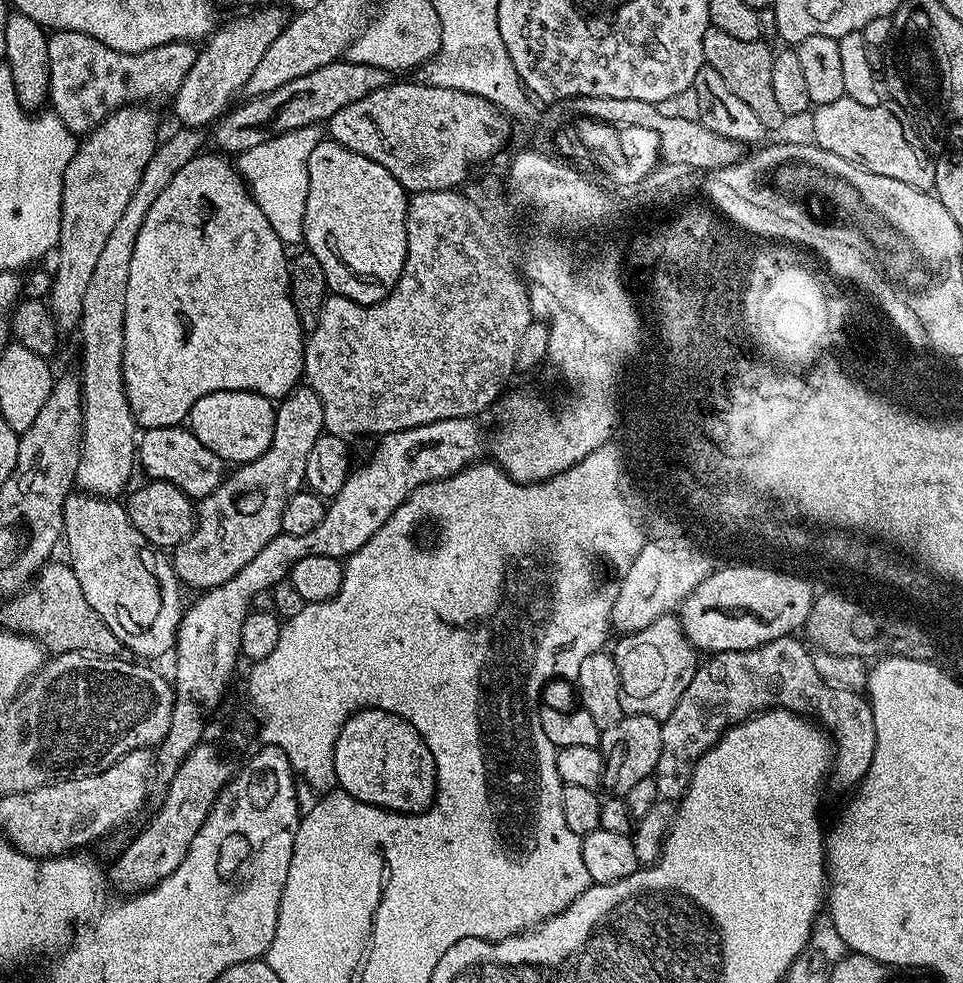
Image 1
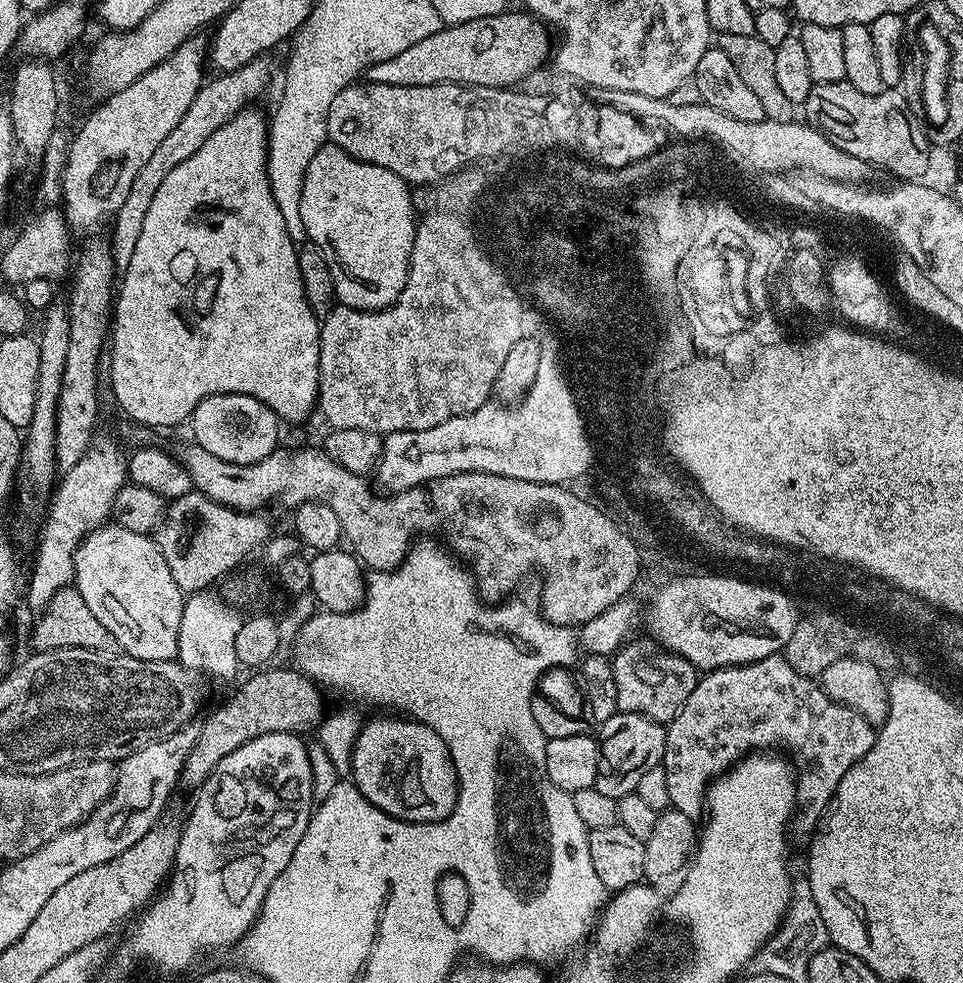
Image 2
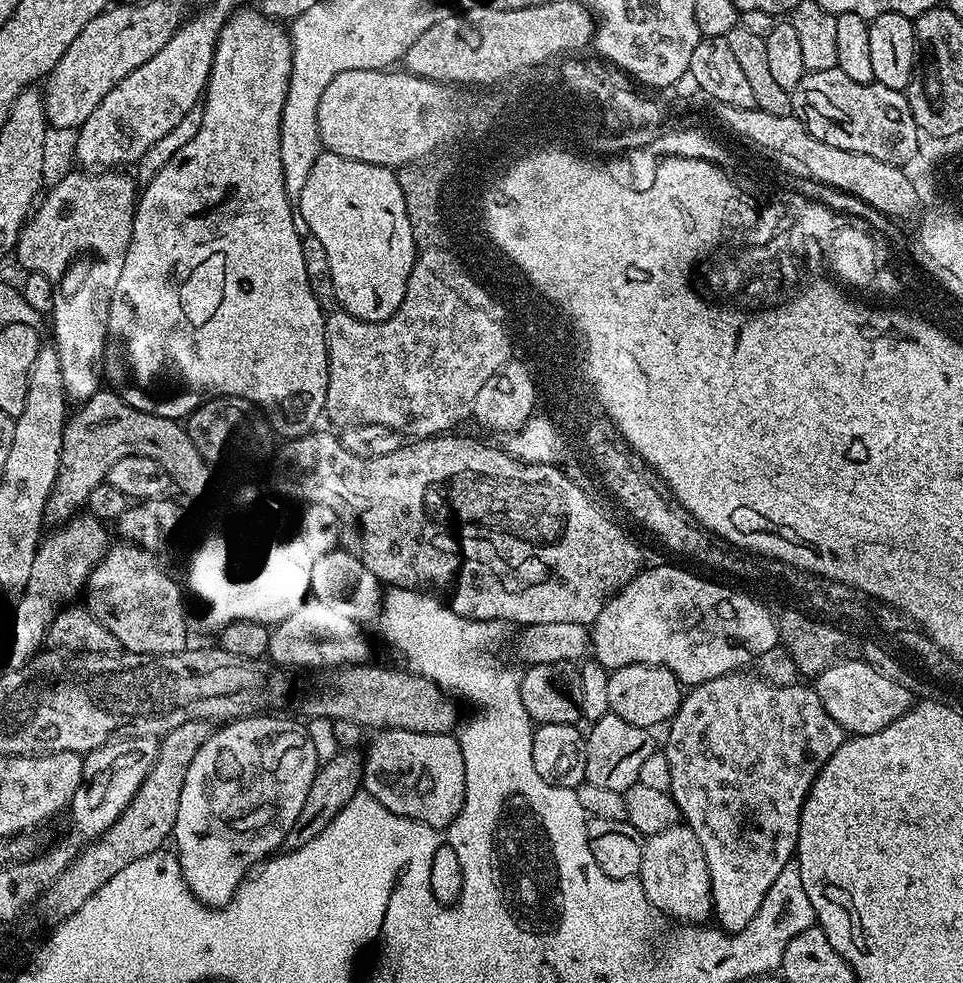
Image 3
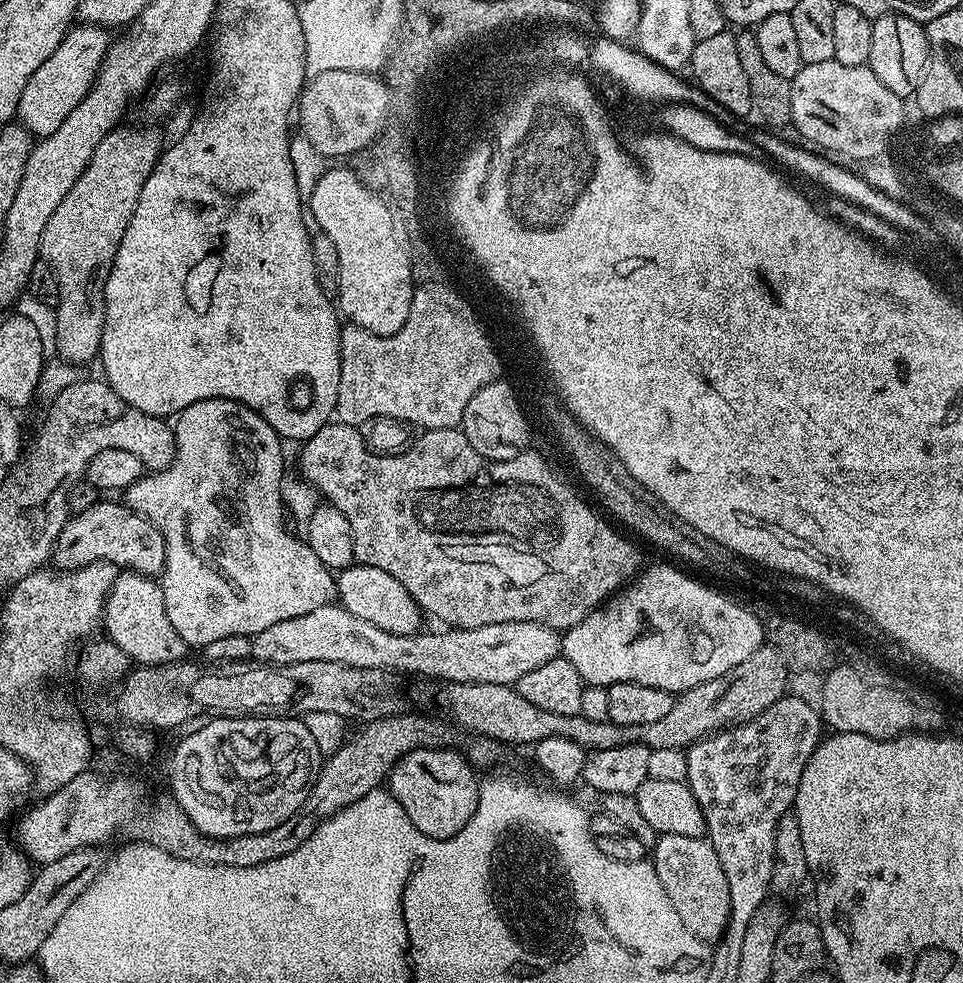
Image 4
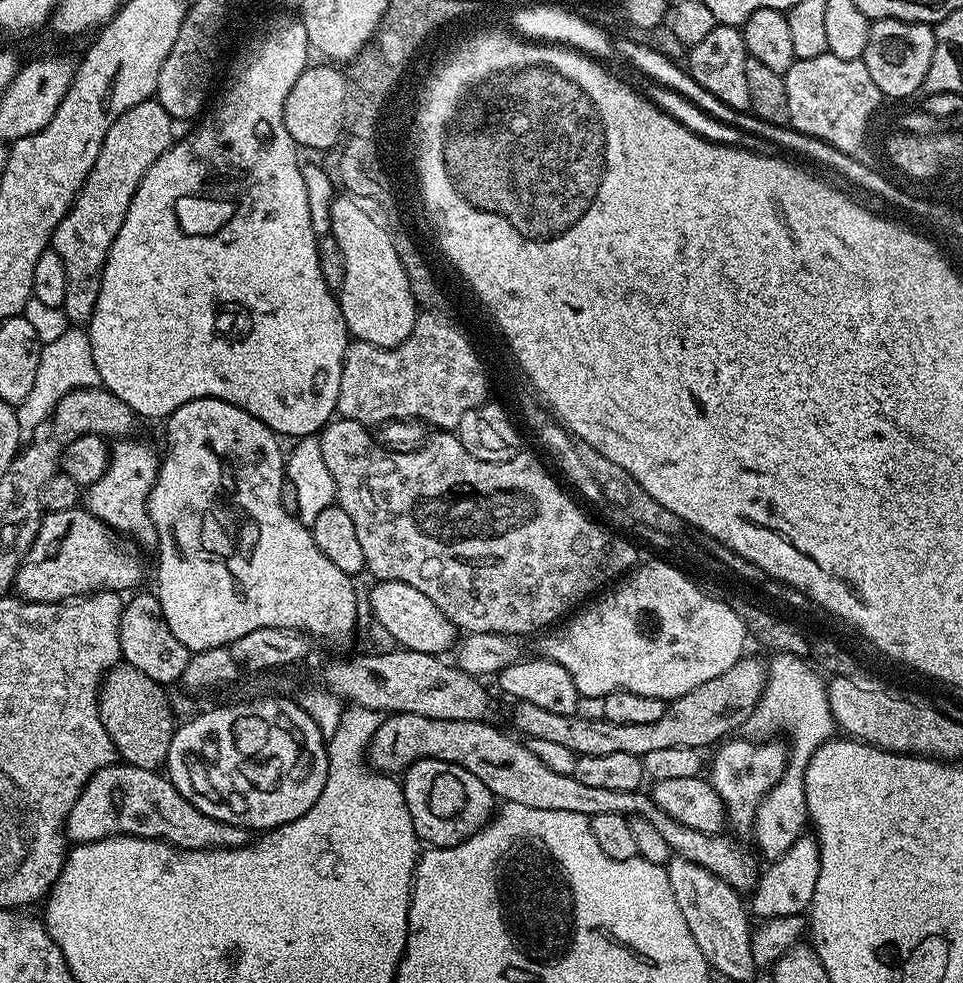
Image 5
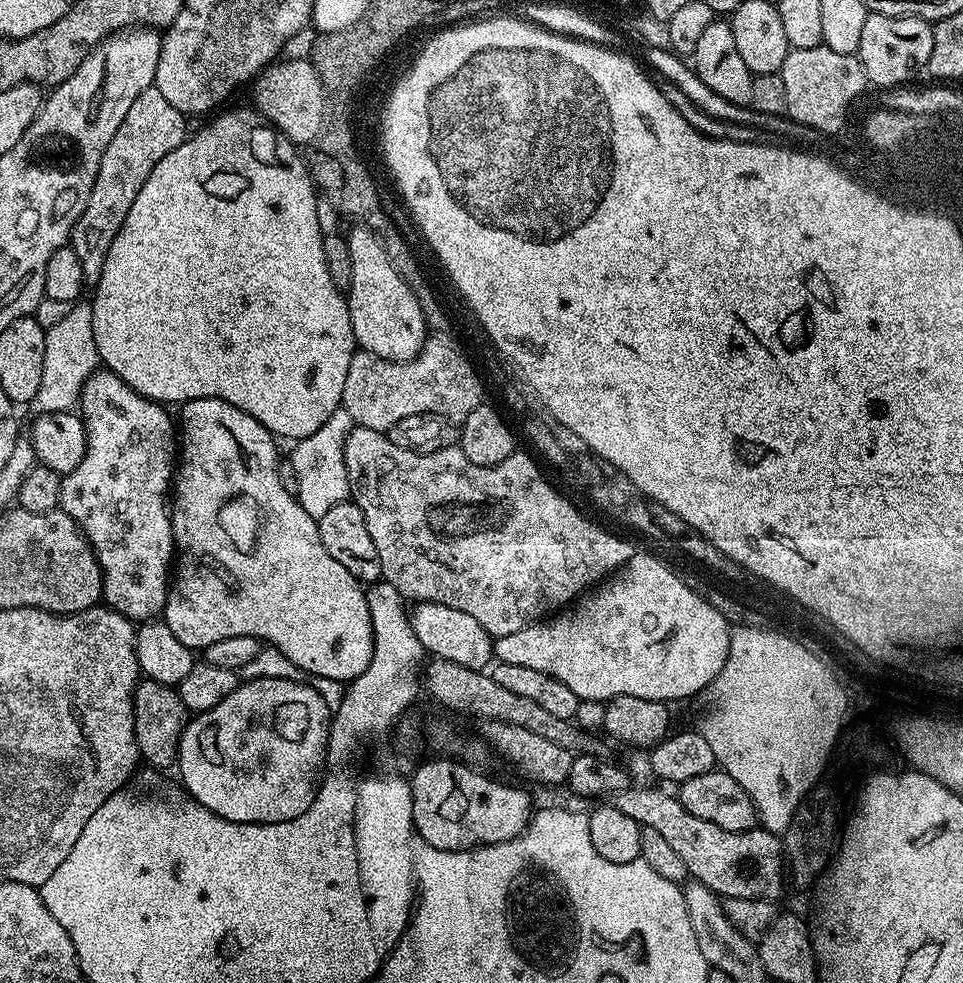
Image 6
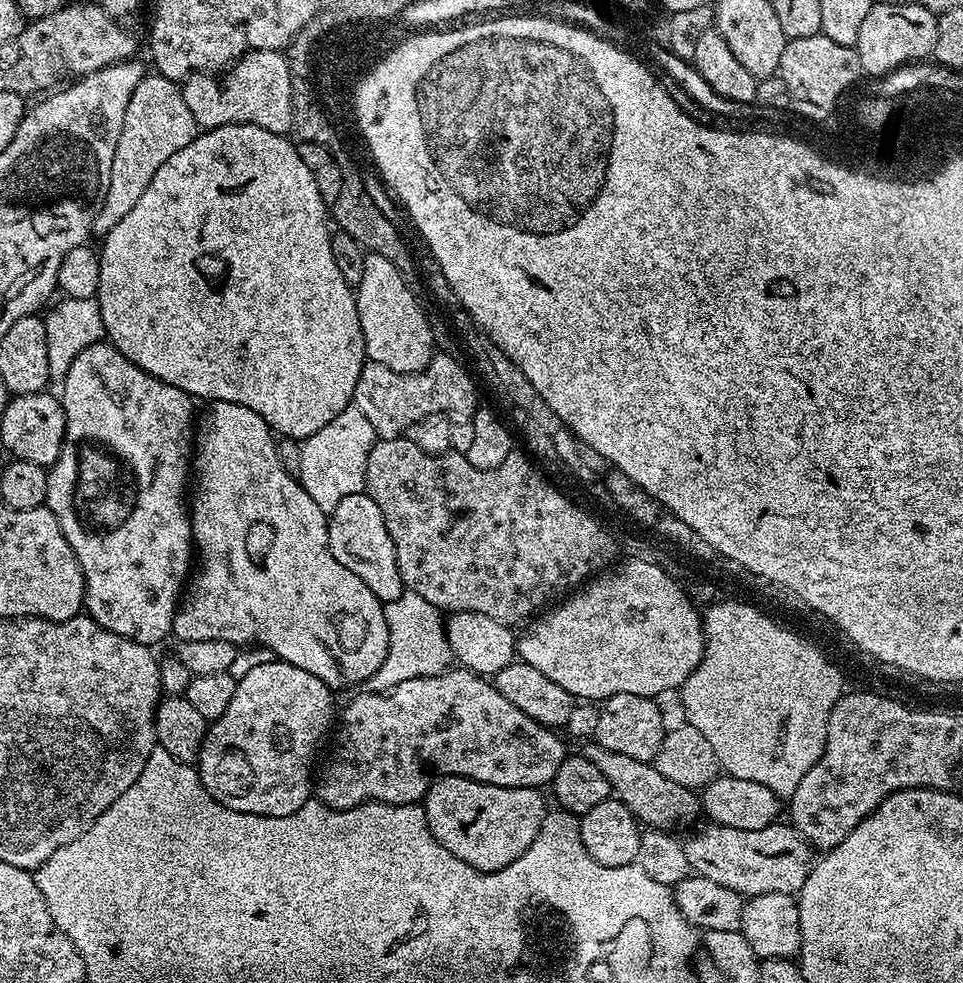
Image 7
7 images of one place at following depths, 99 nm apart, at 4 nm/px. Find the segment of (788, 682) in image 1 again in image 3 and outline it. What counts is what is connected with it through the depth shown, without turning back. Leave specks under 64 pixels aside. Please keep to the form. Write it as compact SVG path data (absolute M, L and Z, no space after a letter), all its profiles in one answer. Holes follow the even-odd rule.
M737 670L729 672L727 676L719 676L713 680L707 680L701 684L689 687L683 693L680 708L676 715L672 717L667 725L668 741L662 744L662 751L666 762L670 762L670 786L668 792L671 793L677 808L680 811L683 823L688 825L690 830L694 830L694 838L702 842L702 854L706 854L706 866L710 870L712 879L712 911L714 920L721 924L725 933L731 934L746 930L758 914L762 906L762 898L766 898L766 890L774 886L774 878L782 874L786 865L793 863L796 854L796 843L798 842L798 826L802 818L802 806L810 794L812 784L818 778L818 774L826 762L836 750L843 746L846 733L830 714L826 714L826 706L822 706L822 698L818 698L815 687L804 685L804 682L794 684L770 684L759 675L743 676L743 671Z

